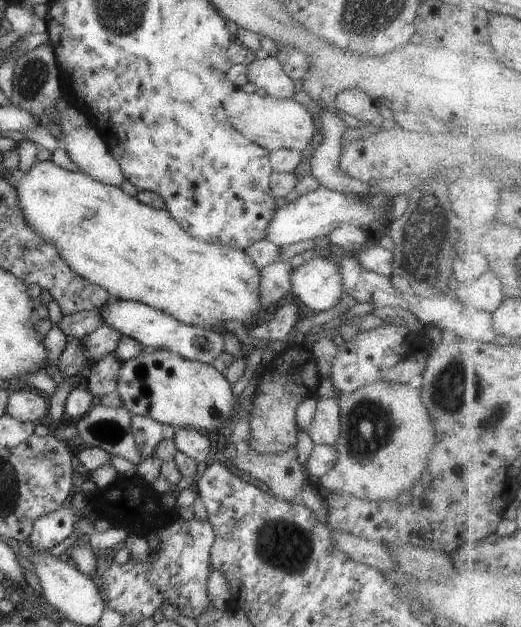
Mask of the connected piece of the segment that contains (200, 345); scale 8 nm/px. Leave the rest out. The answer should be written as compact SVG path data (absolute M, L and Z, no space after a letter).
M109 298L98 311L103 325L120 332L123 336L136 340L146 350L167 349L180 354L183 358L208 365L223 351L223 340L217 330L180 323L164 312L156 311L154 308L137 301Z

